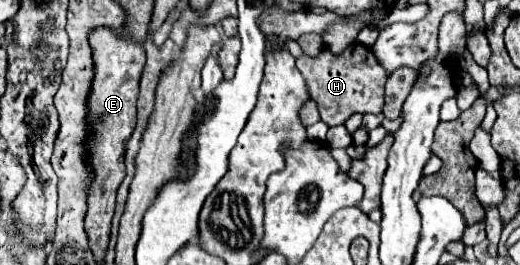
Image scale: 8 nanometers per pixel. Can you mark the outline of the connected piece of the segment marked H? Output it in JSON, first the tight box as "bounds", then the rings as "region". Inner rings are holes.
{"bounds":[296,45,386,127],"region":[[[352,45],[342,55],[332,55],[328,49],[312,59],[302,55],[296,59],[300,73],[308,85],[310,97],[318,103],[318,111],[322,121],[328,127],[342,125],[354,113],[380,113],[384,107],[384,85],[386,85],[386,71],[384,67],[372,57],[372,49],[364,45]]]}

